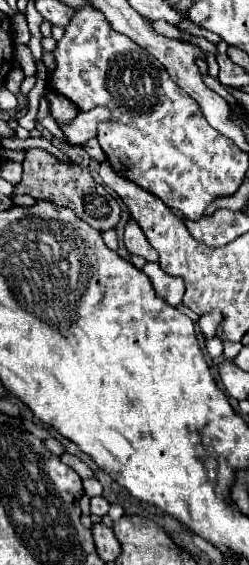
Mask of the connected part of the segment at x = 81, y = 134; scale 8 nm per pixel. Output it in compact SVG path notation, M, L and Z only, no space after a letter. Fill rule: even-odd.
M98 106L88 112L78 112L74 120L60 124L60 130L64 132L64 138L70 146L84 146L90 138L96 136L96 126L102 120L110 120L110 110Z

